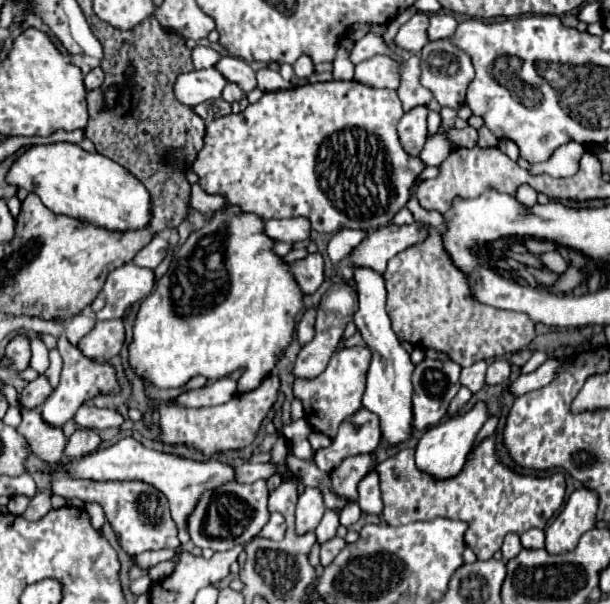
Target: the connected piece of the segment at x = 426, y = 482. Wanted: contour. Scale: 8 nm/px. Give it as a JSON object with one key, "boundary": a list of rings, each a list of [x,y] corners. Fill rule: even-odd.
{"boundary":[[[496,434],[484,438],[470,454],[468,462],[464,468],[454,476],[446,478],[446,482],[438,482],[438,478],[426,478],[422,470],[418,470],[414,462],[414,448],[402,448],[393,456],[387,458],[376,466],[378,476],[380,476],[380,492],[384,500],[384,520],[390,526],[402,526],[408,522],[416,520],[432,520],[434,516],[438,518],[452,518],[452,520],[462,520],[468,522],[466,530],[466,546],[472,548],[472,552],[478,556],[478,560],[490,560],[502,546],[502,540],[508,532],[522,534],[530,528],[544,528],[548,520],[554,516],[554,512],[562,506],[564,494],[566,494],[566,484],[564,484],[564,474],[554,472],[550,476],[538,478],[532,474],[522,474],[510,466],[506,466],[496,452]]]}

